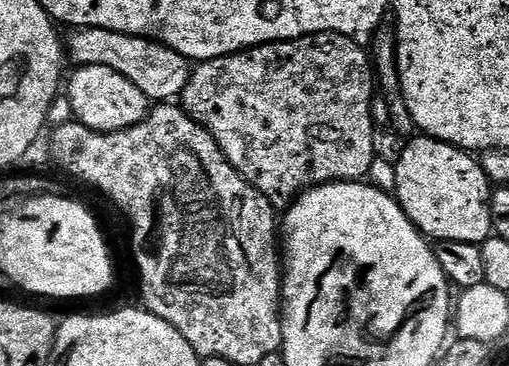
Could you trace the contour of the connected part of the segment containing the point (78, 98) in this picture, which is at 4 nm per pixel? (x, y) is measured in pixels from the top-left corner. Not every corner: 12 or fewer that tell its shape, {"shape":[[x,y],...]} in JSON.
{"shape":[[80,66],[65,86],[74,121],[116,134],[149,99],[113,68]]}

